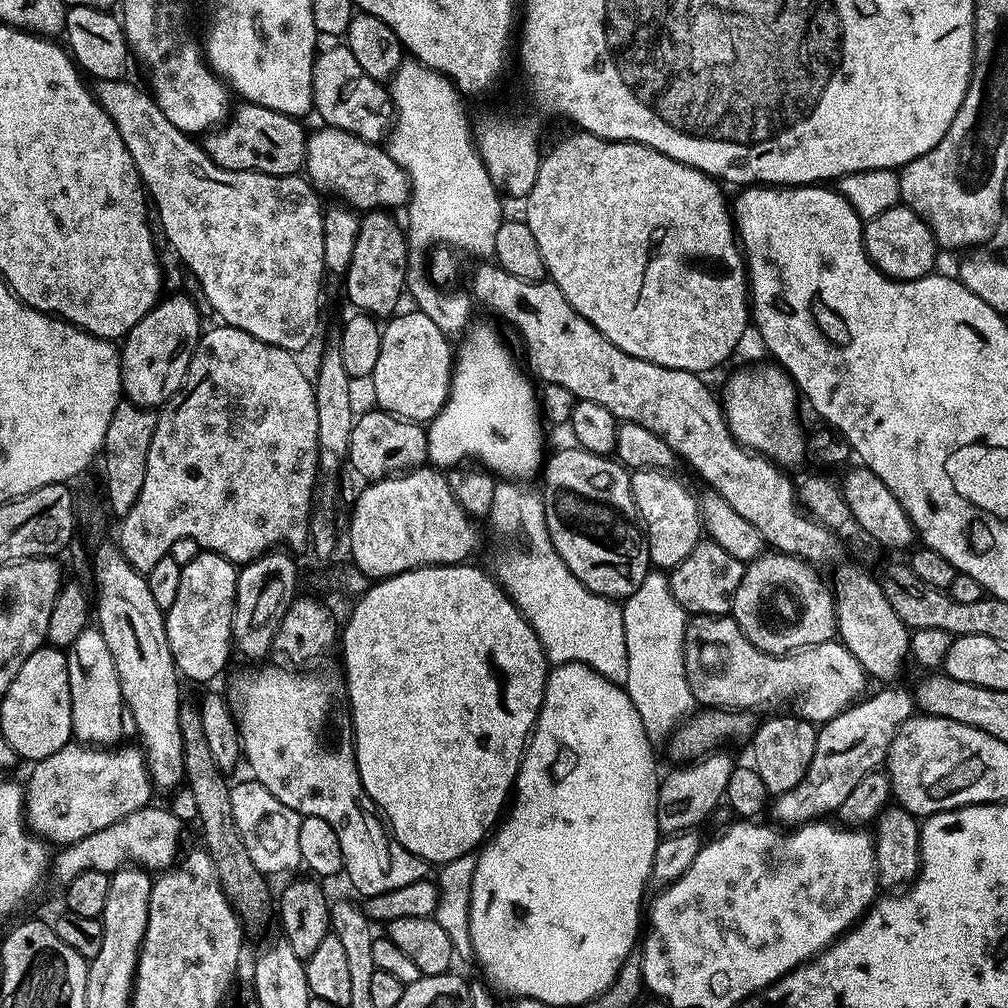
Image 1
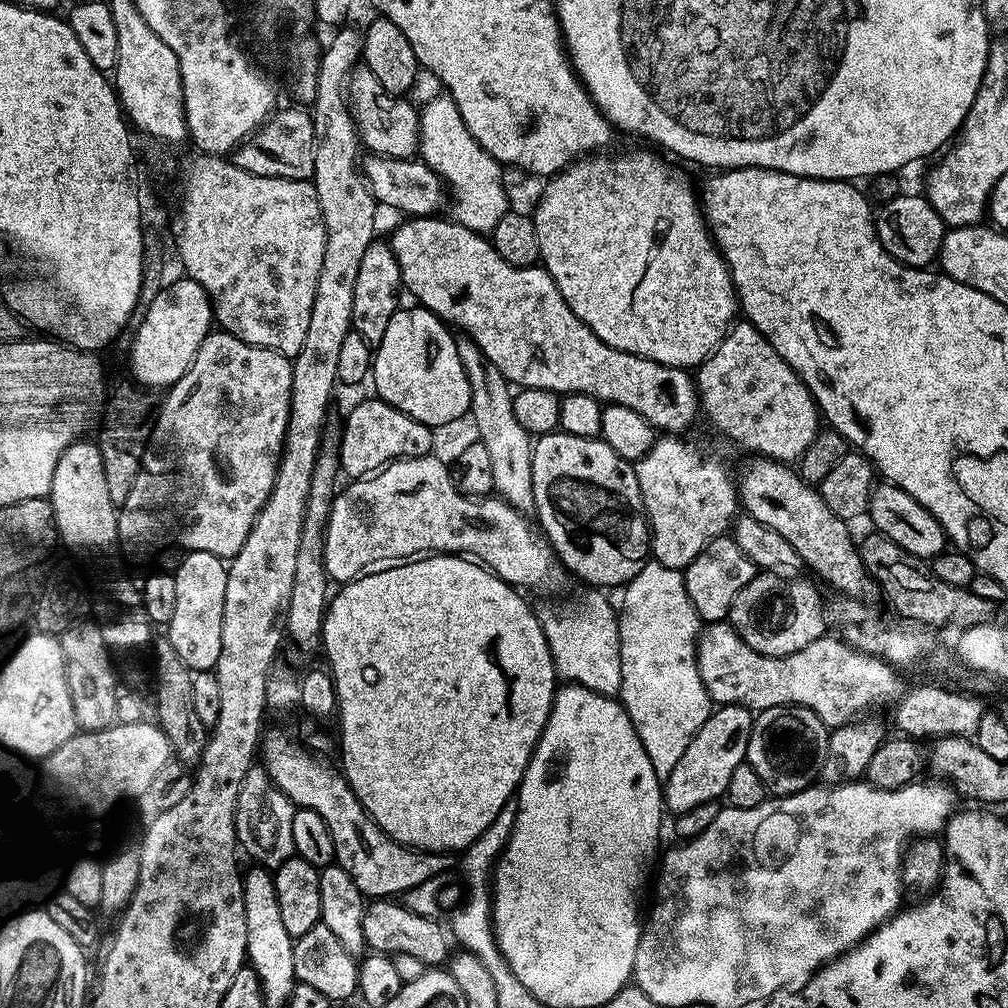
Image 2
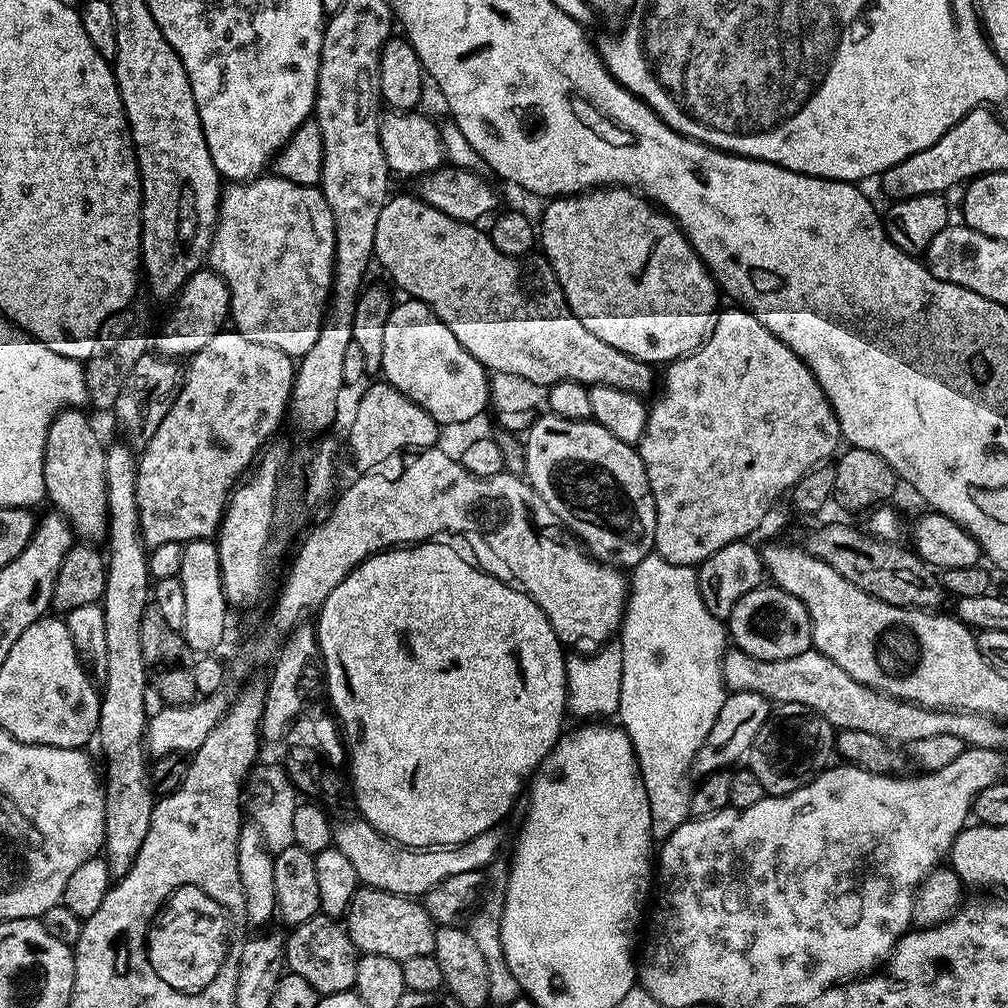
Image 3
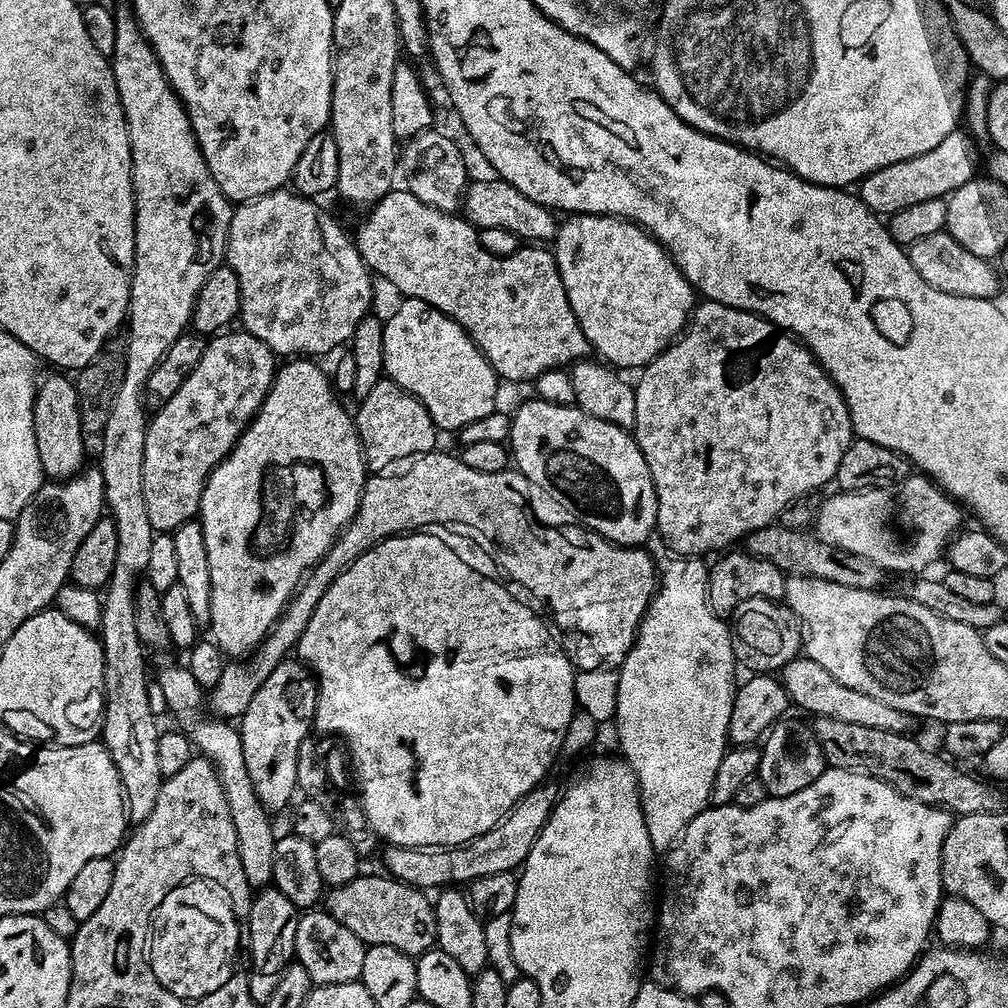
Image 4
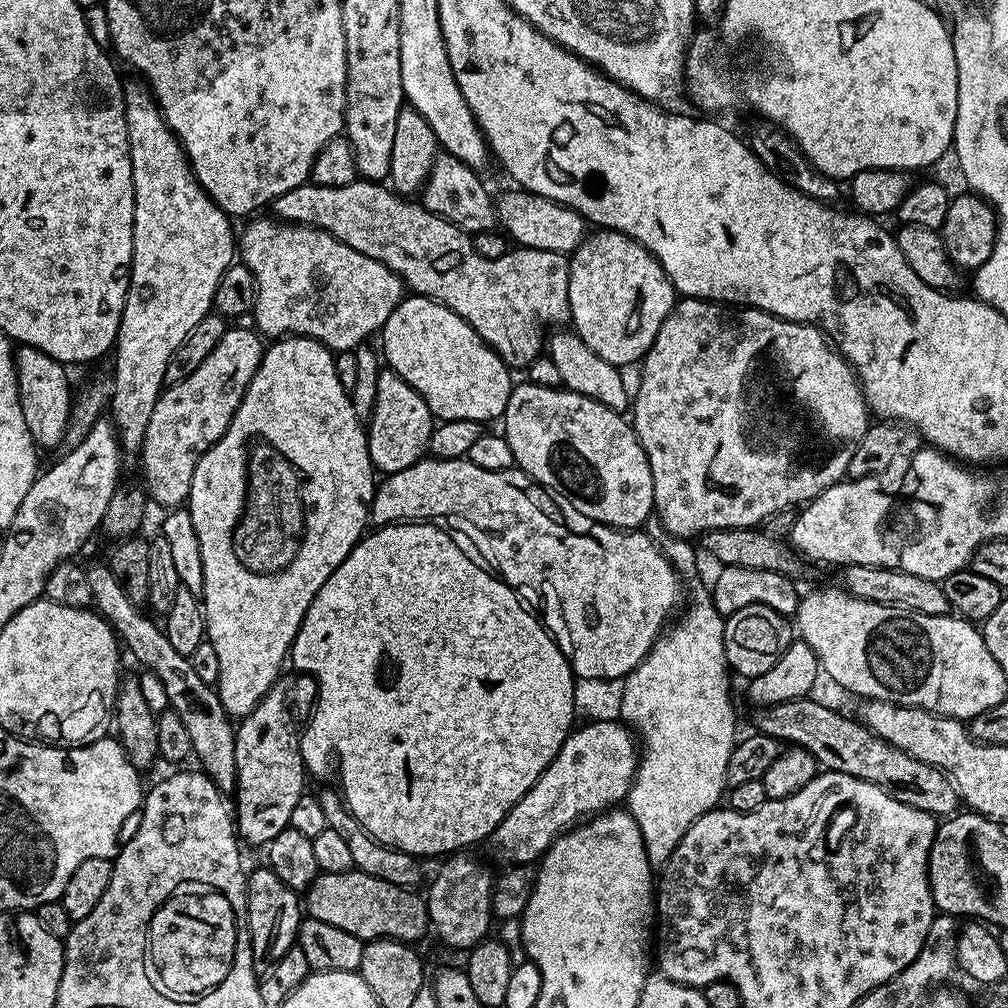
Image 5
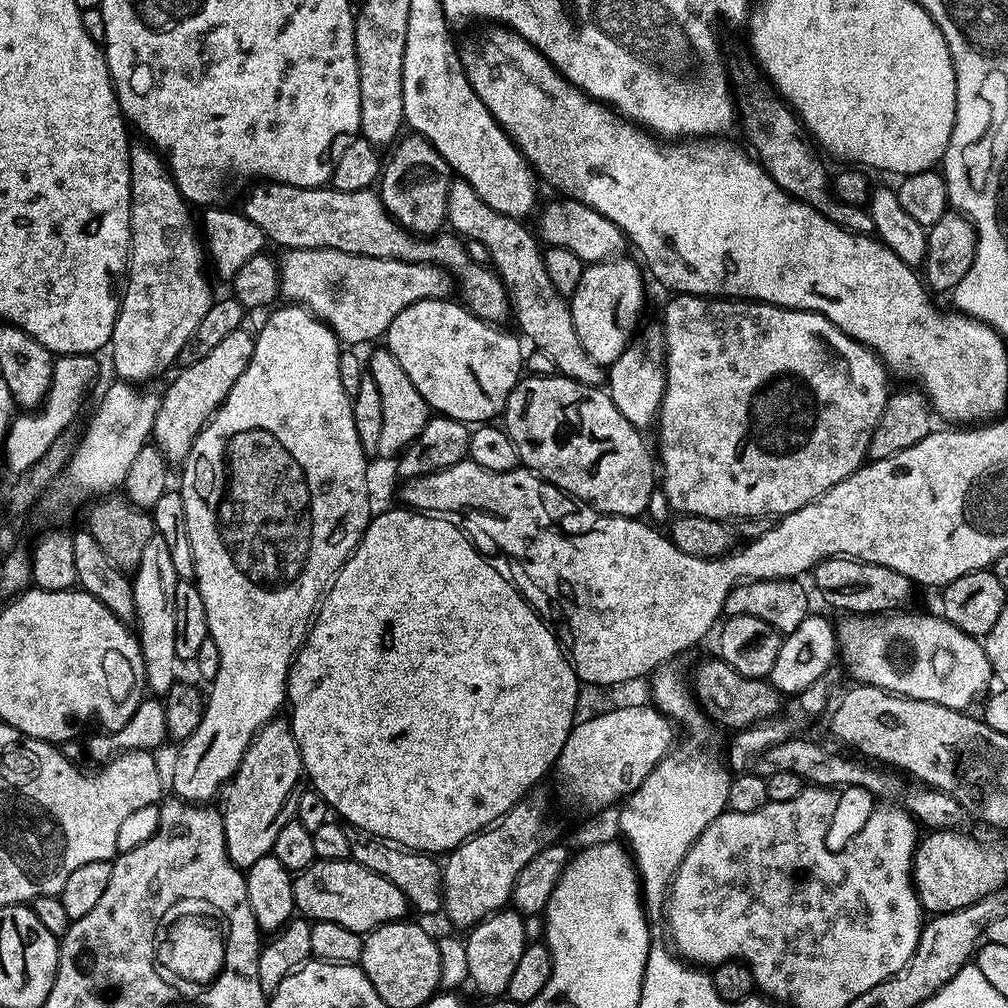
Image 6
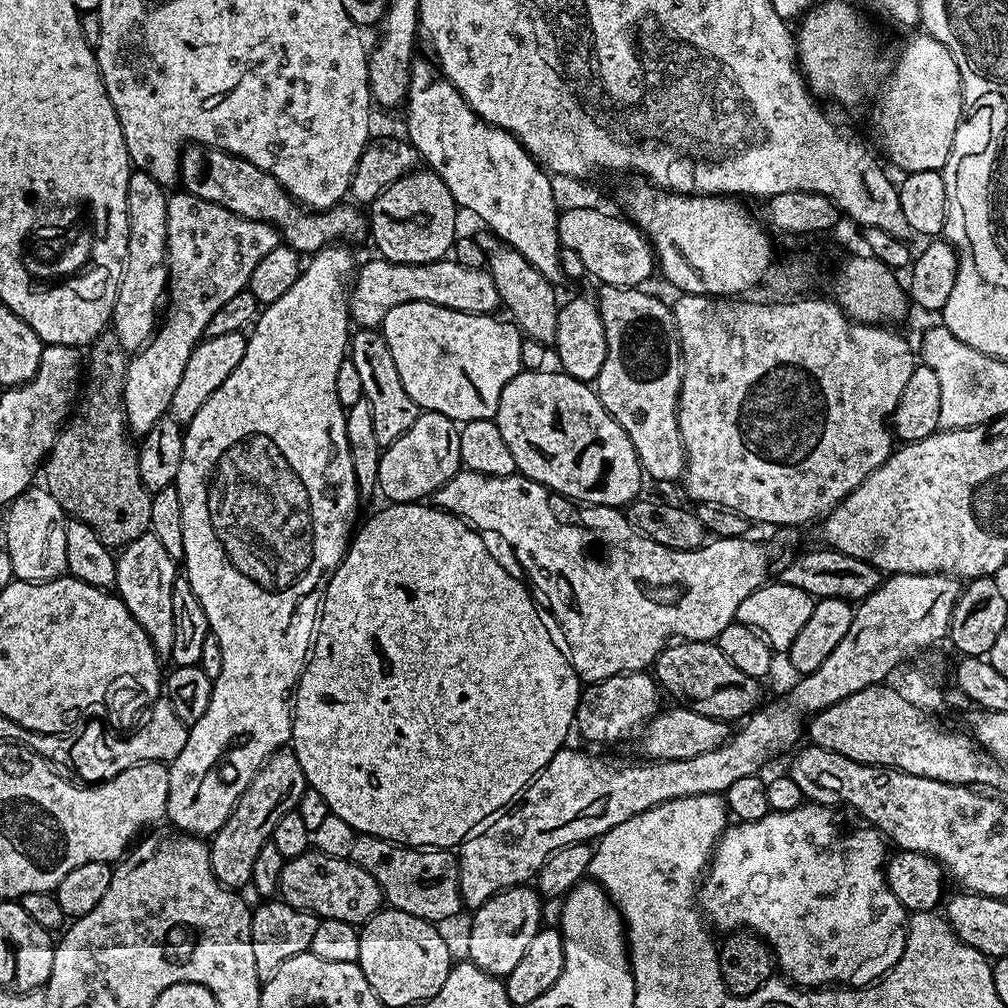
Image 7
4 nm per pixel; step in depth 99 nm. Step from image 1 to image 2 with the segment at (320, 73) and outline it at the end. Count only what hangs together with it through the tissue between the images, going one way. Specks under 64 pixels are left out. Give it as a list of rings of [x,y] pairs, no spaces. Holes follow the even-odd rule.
[[[363,66],[353,68],[351,76],[346,81],[346,96],[350,101],[352,119],[355,120],[356,128],[360,131],[363,147],[369,153],[388,156],[392,160],[406,160],[417,155],[420,146],[420,117],[417,105],[412,105],[408,98],[391,96],[382,86],[382,82],[374,78],[372,71]]]

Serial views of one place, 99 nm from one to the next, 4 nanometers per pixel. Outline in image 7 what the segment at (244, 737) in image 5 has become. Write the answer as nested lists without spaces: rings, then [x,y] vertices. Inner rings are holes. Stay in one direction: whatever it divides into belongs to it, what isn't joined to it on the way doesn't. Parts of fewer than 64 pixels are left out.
[[[291,750],[275,752],[258,770],[258,774],[254,774],[242,798],[238,798],[230,818],[226,818],[226,822],[210,840],[210,866],[220,884],[233,890],[244,890],[244,887],[247,889],[251,885],[254,862],[262,846],[270,843],[278,822],[286,814],[299,809],[300,799],[307,787],[308,780],[304,777],[302,766],[296,753]]]

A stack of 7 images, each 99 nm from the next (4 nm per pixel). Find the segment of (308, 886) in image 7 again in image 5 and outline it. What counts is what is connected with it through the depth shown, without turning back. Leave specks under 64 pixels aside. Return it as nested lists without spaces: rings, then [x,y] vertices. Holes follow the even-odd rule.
[[[359,870],[320,872],[303,893],[302,904],[311,919],[330,922],[330,926],[339,926],[346,934],[354,934],[365,942],[387,939],[417,942],[430,932],[430,921],[425,897],[414,893]]]

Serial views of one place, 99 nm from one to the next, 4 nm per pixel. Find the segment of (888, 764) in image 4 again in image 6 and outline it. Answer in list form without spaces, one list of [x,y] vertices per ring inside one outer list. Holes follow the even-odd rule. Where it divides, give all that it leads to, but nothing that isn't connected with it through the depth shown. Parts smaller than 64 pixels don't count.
[[[713,658],[704,660],[696,668],[696,673],[690,676],[690,687],[696,703],[704,709],[705,713],[713,721],[725,724],[731,730],[751,728],[754,724],[763,724],[771,720],[773,716],[781,715],[781,693],[776,687],[764,678],[750,678],[746,674],[738,674],[734,666],[730,666],[725,660]]]

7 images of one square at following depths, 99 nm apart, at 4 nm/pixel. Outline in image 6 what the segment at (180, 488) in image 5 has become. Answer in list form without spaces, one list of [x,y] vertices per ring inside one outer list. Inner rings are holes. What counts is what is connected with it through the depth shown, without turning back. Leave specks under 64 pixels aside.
[[[241,330],[228,335],[215,350],[206,354],[206,358],[181,367],[181,372],[173,378],[172,385],[162,392],[151,439],[156,449],[168,459],[169,465],[183,465],[184,459],[190,454],[190,446],[194,446],[194,438],[198,438],[208,419],[220,409],[220,403],[226,398],[226,394],[230,394],[234,382],[238,382],[242,370],[246,370],[255,345],[251,331],[248,333],[248,330]]]

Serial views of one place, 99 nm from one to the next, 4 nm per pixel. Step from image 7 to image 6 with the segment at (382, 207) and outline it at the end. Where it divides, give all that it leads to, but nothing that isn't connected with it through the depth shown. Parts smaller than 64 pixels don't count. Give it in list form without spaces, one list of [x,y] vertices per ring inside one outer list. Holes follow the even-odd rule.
[[[406,136],[397,139],[391,149],[392,157],[389,160],[387,157],[383,165],[378,181],[380,201],[401,228],[414,236],[427,238],[437,235],[443,229],[440,227],[445,227],[448,219],[448,188],[452,185],[454,173],[425,136]]]

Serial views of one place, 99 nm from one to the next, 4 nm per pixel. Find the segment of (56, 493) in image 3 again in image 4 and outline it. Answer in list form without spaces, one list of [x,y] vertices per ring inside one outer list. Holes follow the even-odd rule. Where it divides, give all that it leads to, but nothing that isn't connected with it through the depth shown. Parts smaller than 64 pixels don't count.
[[[67,375],[48,376],[39,381],[34,398],[34,442],[38,442],[38,458],[45,477],[57,481],[75,476],[85,467],[84,443],[86,437],[78,414],[78,394],[75,383]]]

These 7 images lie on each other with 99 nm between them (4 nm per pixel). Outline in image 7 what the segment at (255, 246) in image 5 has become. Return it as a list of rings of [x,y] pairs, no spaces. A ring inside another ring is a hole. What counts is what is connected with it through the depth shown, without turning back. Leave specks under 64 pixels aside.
[[[383,258],[375,259],[366,261],[361,268],[359,265],[358,275],[351,281],[348,315],[353,325],[379,329],[386,314],[390,314],[394,306],[402,306],[402,302],[430,302],[479,316],[495,313],[495,308],[501,307],[500,294],[487,267],[462,266],[455,258],[429,264],[395,264]]]

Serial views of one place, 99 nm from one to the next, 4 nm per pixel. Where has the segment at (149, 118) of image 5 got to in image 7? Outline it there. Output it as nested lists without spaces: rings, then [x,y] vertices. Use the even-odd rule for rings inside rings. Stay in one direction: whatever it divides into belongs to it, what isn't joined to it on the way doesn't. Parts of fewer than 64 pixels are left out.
[[[133,171],[128,179],[126,206],[128,207],[128,259],[124,266],[124,279],[116,295],[116,305],[110,321],[124,351],[135,354],[152,338],[158,327],[158,313],[166,300],[168,286],[168,239],[166,238],[165,189],[151,176]]]

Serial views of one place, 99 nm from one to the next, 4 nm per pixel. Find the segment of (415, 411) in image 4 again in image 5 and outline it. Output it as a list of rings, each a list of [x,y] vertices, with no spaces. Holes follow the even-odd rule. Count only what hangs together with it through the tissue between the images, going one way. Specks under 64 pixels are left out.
[[[381,371],[372,417],[366,421],[368,453],[373,469],[377,473],[387,474],[406,470],[406,466],[414,466],[425,459],[433,427],[432,411],[421,396],[397,372]]]

